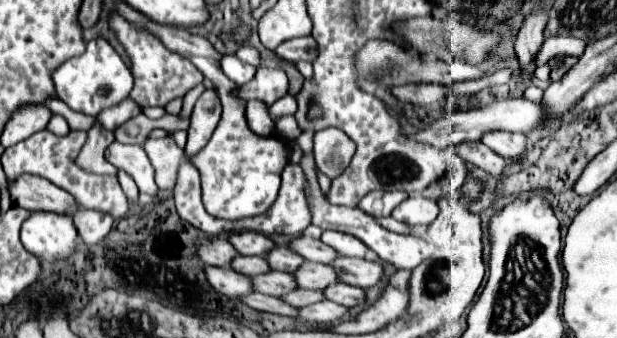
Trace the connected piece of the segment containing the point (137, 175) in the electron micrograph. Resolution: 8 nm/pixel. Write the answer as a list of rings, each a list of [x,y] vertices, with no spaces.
[[[113,142],[107,150],[105,150],[105,158],[107,162],[111,162],[115,168],[127,172],[137,188],[149,196],[157,194],[157,186],[155,186],[155,170],[143,150],[143,146],[131,146],[131,144],[121,144],[121,142]]]

